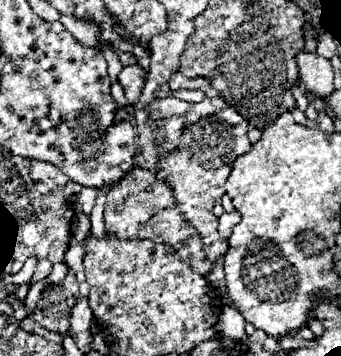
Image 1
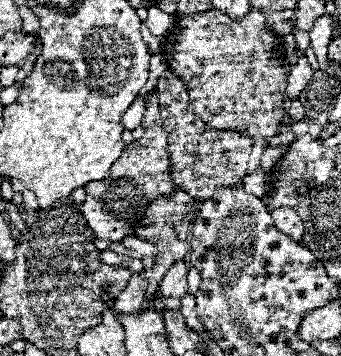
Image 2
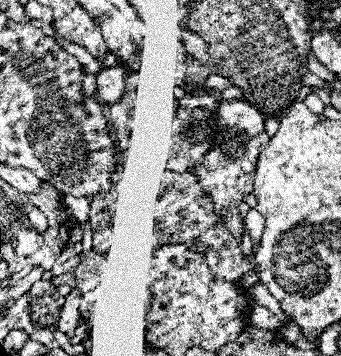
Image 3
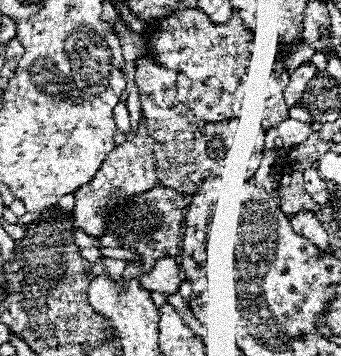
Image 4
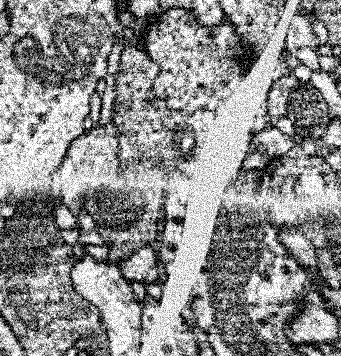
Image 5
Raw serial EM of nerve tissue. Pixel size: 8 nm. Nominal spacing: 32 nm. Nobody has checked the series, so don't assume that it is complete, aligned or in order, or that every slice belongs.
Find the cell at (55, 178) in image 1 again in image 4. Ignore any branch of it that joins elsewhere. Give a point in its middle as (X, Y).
(306, 223)

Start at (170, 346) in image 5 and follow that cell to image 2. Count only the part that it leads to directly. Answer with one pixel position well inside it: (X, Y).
(186, 345)

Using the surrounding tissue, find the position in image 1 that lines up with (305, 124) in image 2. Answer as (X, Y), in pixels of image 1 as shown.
(60, 272)

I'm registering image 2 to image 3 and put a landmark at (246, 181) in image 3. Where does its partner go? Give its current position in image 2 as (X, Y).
(125, 157)

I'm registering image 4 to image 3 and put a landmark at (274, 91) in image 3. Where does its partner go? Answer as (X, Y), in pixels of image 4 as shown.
(49, 230)

